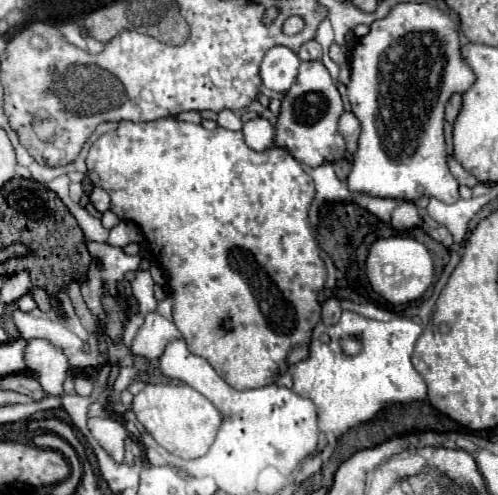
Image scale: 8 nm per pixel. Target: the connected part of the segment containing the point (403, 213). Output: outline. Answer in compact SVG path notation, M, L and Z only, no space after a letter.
M401 201L395 207L393 217L391 217L393 229L405 233L405 231L411 231L413 227L417 227L419 223L421 223L421 215L419 215L419 209L415 207L413 201Z

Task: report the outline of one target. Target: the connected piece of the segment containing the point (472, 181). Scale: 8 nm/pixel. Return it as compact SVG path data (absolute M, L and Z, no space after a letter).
M448 158L448 165L449 169L451 169L451 173L453 173L453 177L455 177L461 185L467 185L467 187L475 187L475 185L479 185L479 181L477 181L471 173L467 173L467 171L455 161L455 158Z

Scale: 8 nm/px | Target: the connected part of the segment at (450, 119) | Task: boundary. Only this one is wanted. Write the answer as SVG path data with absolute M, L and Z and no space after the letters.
M455 93L455 95L449 99L447 107L445 107L445 119L447 119L447 123L455 123L457 115L459 115L459 111L461 111L461 105L463 105L463 97L461 97L459 93Z

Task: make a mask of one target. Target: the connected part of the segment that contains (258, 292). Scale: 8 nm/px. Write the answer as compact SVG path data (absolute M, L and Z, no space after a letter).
M155 119L147 123L121 121L115 131L107 131L91 145L89 155L87 155L87 175L93 181L93 185L103 187L111 195L111 211L119 215L119 219L133 221L135 225L139 225L145 239L157 253L157 261L169 279L171 297L173 297L173 321L177 329L181 331L189 351L193 355L207 359L211 367L215 367L217 375L223 377L231 387L255 389L255 387L271 385L279 373L289 369L289 363L295 365L297 361L309 355L311 331L321 319L317 293L325 283L327 269L325 269L325 263L321 261L319 247L307 223L307 209L315 195L313 179L303 171L299 161L295 161L287 149L273 147L267 151L253 151L245 145L241 131L229 131L223 127L207 131L201 125L175 121L175 119Z

